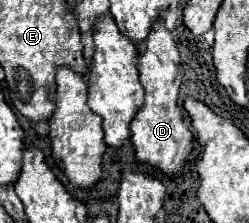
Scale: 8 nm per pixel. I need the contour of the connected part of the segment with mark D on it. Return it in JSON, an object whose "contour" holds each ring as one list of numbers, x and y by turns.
{"contour":[[155,20,153,28,149,30,149,36,141,44,141,54,137,58,137,70,141,76,141,84,145,88,145,100,131,122,131,142,135,146,139,162,157,166,169,176,179,174,181,164,187,160,191,152,191,140,193,140,193,134,187,128,183,112,177,104,181,86,181,80,177,80,179,64,181,58,171,32,163,26,163,20]]}

